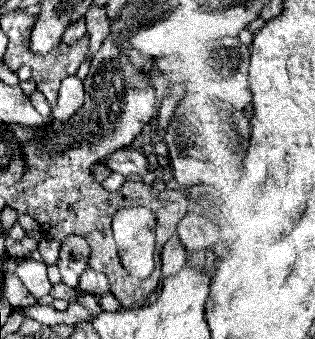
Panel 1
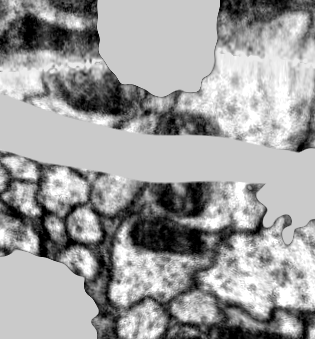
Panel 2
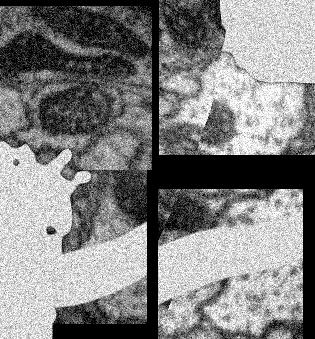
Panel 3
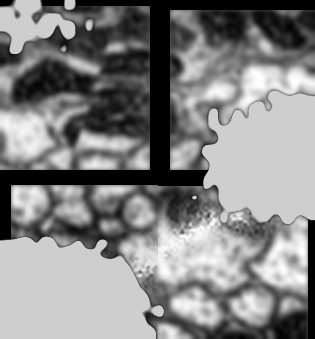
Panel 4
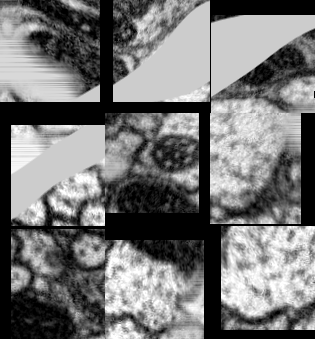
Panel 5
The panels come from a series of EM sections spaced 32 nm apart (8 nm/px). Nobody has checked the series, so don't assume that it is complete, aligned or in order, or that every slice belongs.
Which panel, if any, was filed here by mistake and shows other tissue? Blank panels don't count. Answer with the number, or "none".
1

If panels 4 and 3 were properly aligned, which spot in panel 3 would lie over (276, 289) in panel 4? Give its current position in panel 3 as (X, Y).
(229, 331)

